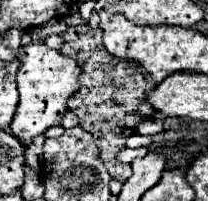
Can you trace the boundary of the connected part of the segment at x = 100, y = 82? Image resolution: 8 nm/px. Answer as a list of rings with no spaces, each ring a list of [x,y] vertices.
[[[88,25],[70,27],[64,33],[64,39],[66,43],[60,51],[68,57],[74,57],[82,69],[82,89],[68,99],[68,109],[78,115],[80,127],[84,131],[98,137],[100,157],[106,163],[108,173],[124,183],[132,175],[132,169],[118,163],[116,155],[120,149],[126,147],[126,137],[132,135],[136,131],[136,125],[142,121],[142,117],[138,115],[138,105],[148,99],[148,83],[134,63],[120,61],[104,49],[100,29],[90,29]]]

